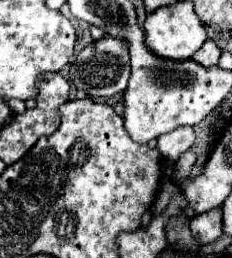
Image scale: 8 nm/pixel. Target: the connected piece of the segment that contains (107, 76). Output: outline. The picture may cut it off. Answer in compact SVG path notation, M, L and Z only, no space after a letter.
M104 35L100 41L94 41L86 49L82 49L70 65L70 83L76 89L86 91L90 97L112 97L122 93L128 87L130 77L130 57L124 39L116 39L112 35Z

